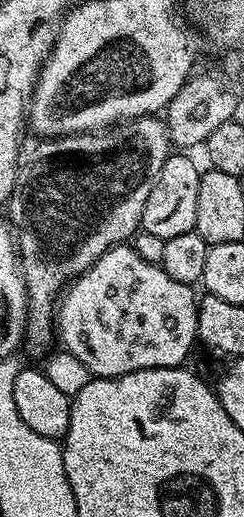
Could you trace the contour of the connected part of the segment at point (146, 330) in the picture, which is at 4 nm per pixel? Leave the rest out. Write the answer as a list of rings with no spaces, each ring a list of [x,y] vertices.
[[[128,243],[117,244],[114,248],[108,248],[103,255],[98,258],[82,276],[78,276],[64,289],[63,295],[59,300],[59,307],[55,312],[55,332],[62,340],[64,351],[75,354],[75,358],[79,358],[79,362],[83,362],[83,366],[87,366],[87,370],[94,377],[104,378],[107,376],[122,376],[123,374],[131,374],[135,370],[151,370],[152,368],[179,368],[186,363],[185,359],[189,356],[193,344],[198,343],[197,339],[197,305],[198,297],[193,297],[194,289],[190,285],[183,282],[175,282],[175,278],[171,278],[171,274],[167,274],[161,269],[160,263],[152,264],[145,261],[133,246]]]

